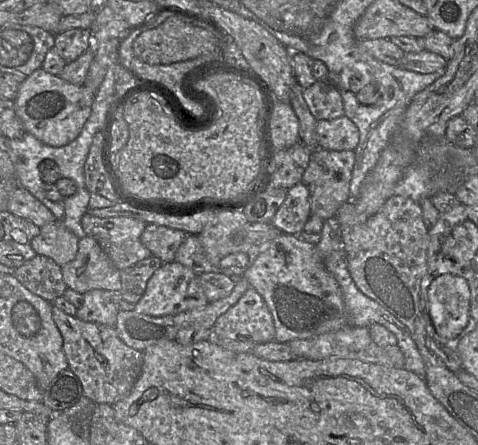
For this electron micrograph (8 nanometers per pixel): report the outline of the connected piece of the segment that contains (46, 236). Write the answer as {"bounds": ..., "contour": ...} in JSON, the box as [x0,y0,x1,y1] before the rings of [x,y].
{"bounds":[31,220,80,266],"contour":[[[56,220],[40,229],[40,234],[31,241],[37,255],[51,258],[59,266],[75,259],[80,239],[62,221]]]}

